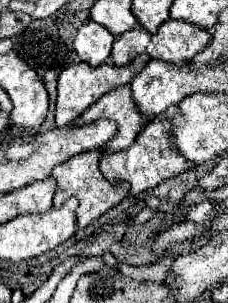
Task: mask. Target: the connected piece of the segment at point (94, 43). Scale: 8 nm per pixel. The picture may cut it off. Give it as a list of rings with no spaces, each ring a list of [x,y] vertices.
[[[90,21],[78,29],[74,39],[74,49],[82,61],[96,67],[110,57],[112,41],[114,35],[106,27],[98,25],[96,21]]]

